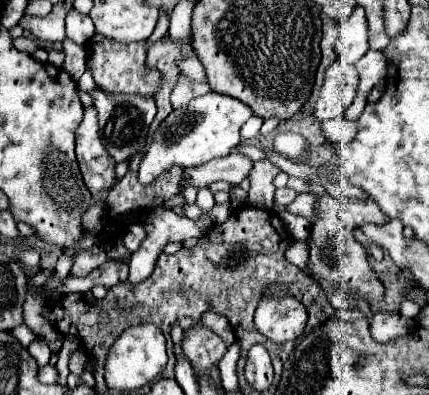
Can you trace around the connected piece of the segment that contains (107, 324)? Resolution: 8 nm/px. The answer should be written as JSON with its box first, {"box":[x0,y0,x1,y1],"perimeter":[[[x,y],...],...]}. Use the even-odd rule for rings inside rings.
{"box":[39,206,331,378],"perimeter":[[[241,206],[237,210],[231,212],[231,216],[223,222],[213,226],[203,238],[199,238],[197,246],[189,252],[179,250],[177,254],[169,256],[169,254],[161,254],[157,260],[157,266],[153,270],[153,274],[141,282],[141,284],[129,284],[119,282],[113,288],[109,288],[107,296],[103,300],[95,300],[91,296],[91,292],[87,294],[75,294],[75,292],[67,292],[67,294],[57,294],[51,288],[43,288],[43,292],[39,292],[39,296],[43,298],[43,318],[47,312],[47,320],[57,328],[69,328],[69,334],[77,336],[81,340],[81,344],[87,348],[87,352],[91,354],[93,364],[101,364],[105,358],[105,350],[109,348],[109,344],[115,340],[115,336],[119,336],[125,328],[131,328],[135,324],[155,324],[161,328],[163,336],[167,338],[167,354],[169,354],[169,362],[167,368],[163,372],[163,378],[173,378],[175,374],[175,354],[173,354],[173,342],[171,342],[171,328],[175,324],[185,324],[185,330],[193,328],[199,318],[203,316],[205,310],[213,310],[217,314],[223,314],[233,332],[235,334],[259,334],[259,330],[253,326],[253,312],[257,308],[261,290],[271,284],[273,280],[285,282],[285,288],[289,292],[293,292],[297,296],[299,302],[303,304],[319,304],[309,308],[309,314],[315,314],[315,320],[321,316],[321,320],[331,318],[331,306],[325,298],[325,294],[321,292],[321,288],[315,288],[315,282],[311,276],[307,276],[303,270],[299,270],[297,266],[293,266],[287,258],[285,258],[285,250],[293,244],[293,238],[287,234],[285,226],[281,226],[281,220],[277,218],[275,212],[265,210],[265,208],[255,208],[255,206]]]}

